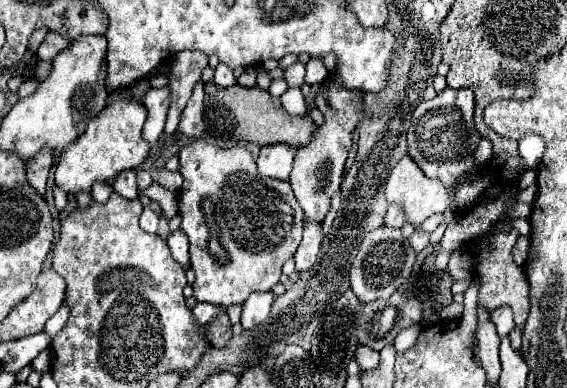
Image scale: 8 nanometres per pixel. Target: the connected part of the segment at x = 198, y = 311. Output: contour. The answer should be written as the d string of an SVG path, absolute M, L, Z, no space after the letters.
M196 304L196 306L192 308L194 320L196 320L196 324L200 324L200 326L208 324L208 322L210 322L216 314L220 314L220 312L224 312L224 308L214 308L214 304Z

